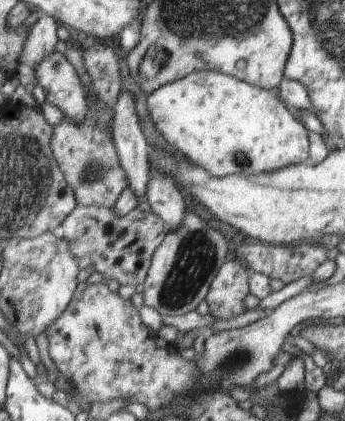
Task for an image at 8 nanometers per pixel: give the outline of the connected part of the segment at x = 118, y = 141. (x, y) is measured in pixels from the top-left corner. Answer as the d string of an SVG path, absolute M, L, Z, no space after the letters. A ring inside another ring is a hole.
M127 90L119 92L113 107L111 140L127 176L127 187L137 195L140 206L145 199L144 190L149 178L149 147L138 126L132 94Z

